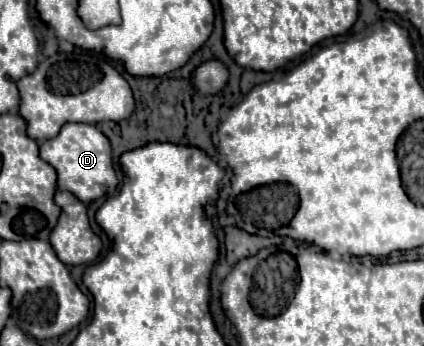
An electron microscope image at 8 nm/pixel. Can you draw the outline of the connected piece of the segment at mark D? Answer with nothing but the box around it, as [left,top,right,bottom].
[40,124,118,202]

